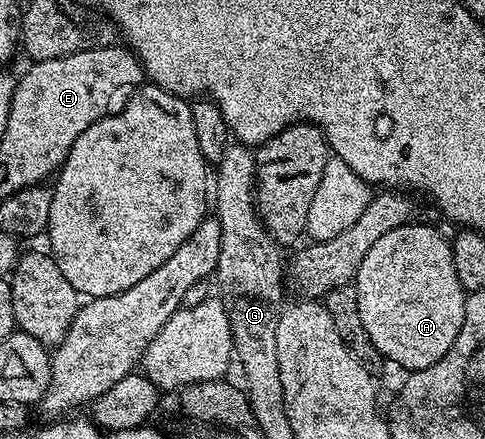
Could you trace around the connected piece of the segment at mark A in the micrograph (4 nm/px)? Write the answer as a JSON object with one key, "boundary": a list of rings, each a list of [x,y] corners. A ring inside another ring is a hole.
{"boundary":[[[417,224],[400,225],[395,227],[395,231],[387,231],[387,235],[379,238],[371,246],[371,251],[367,251],[363,263],[359,263],[355,278],[363,331],[367,331],[371,343],[375,343],[386,362],[394,361],[402,365],[405,371],[431,367],[431,363],[439,363],[439,359],[447,355],[451,343],[455,343],[455,335],[459,335],[459,327],[463,327],[467,296],[455,273],[450,238],[445,238],[439,230],[429,225]]]}

